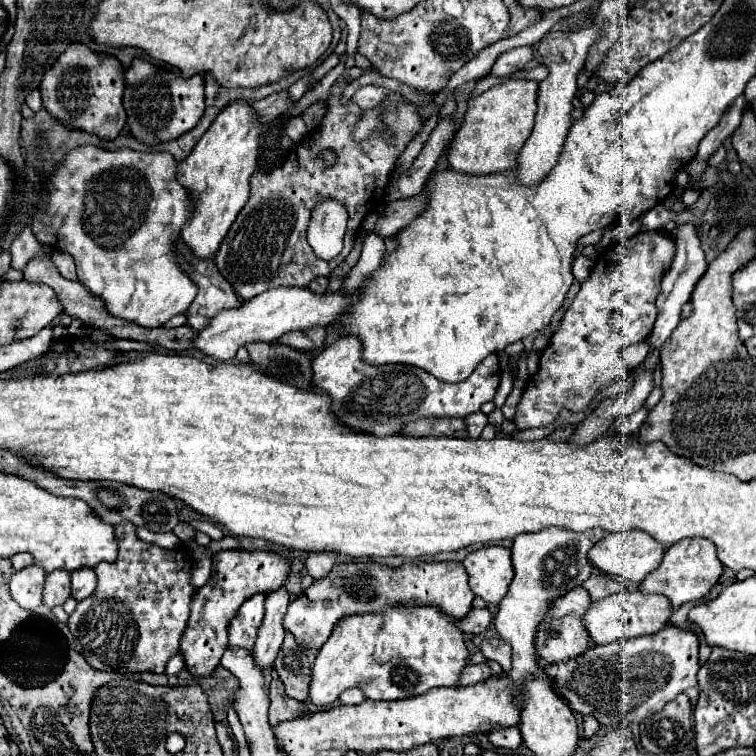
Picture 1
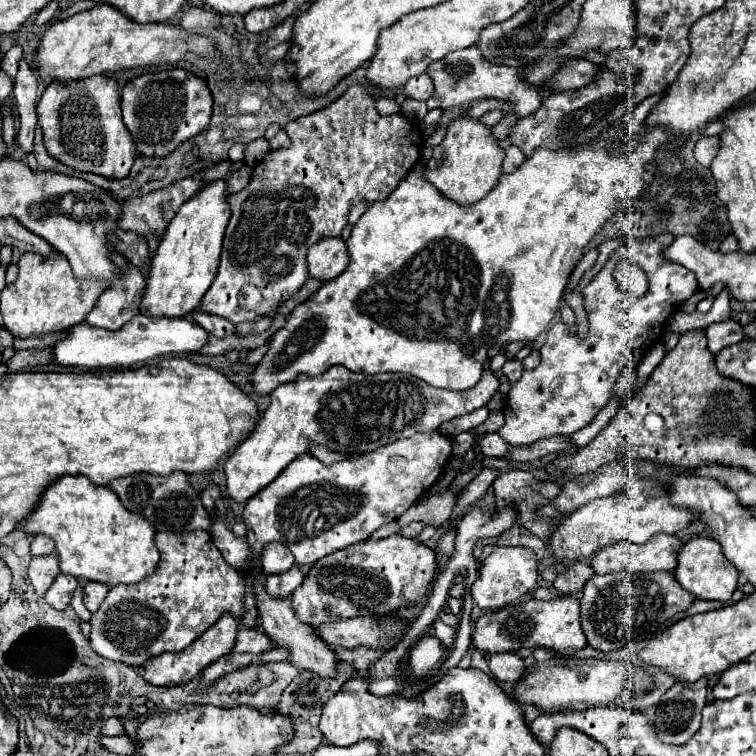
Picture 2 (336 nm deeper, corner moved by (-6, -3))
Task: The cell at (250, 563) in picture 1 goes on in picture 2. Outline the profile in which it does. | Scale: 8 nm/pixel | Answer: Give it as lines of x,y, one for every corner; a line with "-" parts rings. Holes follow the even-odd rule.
222,614
210,630
206,630
198,640
194,640
194,644
190,644
190,648
182,652
166,652
162,656
156,656
154,660
148,660
146,670
144,670
146,682
154,686
178,686
178,684
186,684
194,680
206,666
230,654
230,650
236,644
236,632
238,632
238,622
230,614

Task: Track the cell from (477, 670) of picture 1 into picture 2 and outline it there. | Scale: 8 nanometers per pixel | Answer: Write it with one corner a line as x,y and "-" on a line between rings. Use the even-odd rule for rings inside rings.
492,654
490,672
498,682
516,682
524,674
524,660
516,654

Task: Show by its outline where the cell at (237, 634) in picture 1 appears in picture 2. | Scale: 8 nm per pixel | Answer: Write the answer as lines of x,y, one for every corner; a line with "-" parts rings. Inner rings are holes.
292,566
292,570
286,574
268,576
264,588
274,598
286,598
286,596
292,596
292,592
302,584
302,580
304,580
304,576
298,570
298,566

